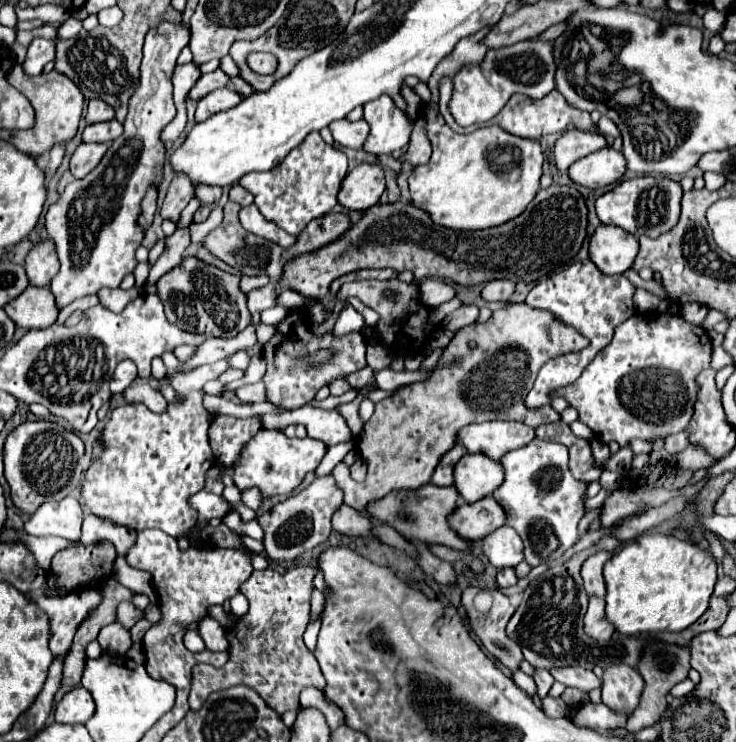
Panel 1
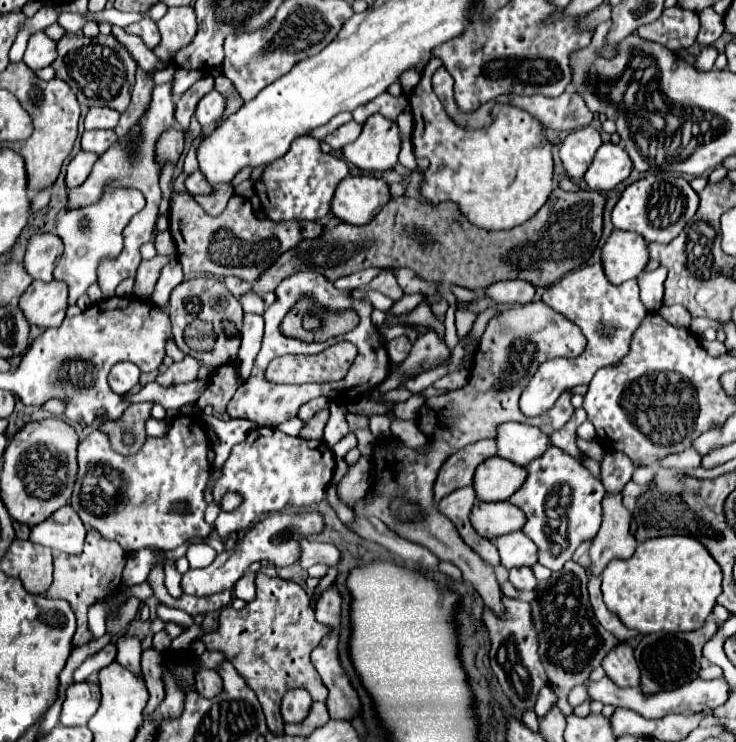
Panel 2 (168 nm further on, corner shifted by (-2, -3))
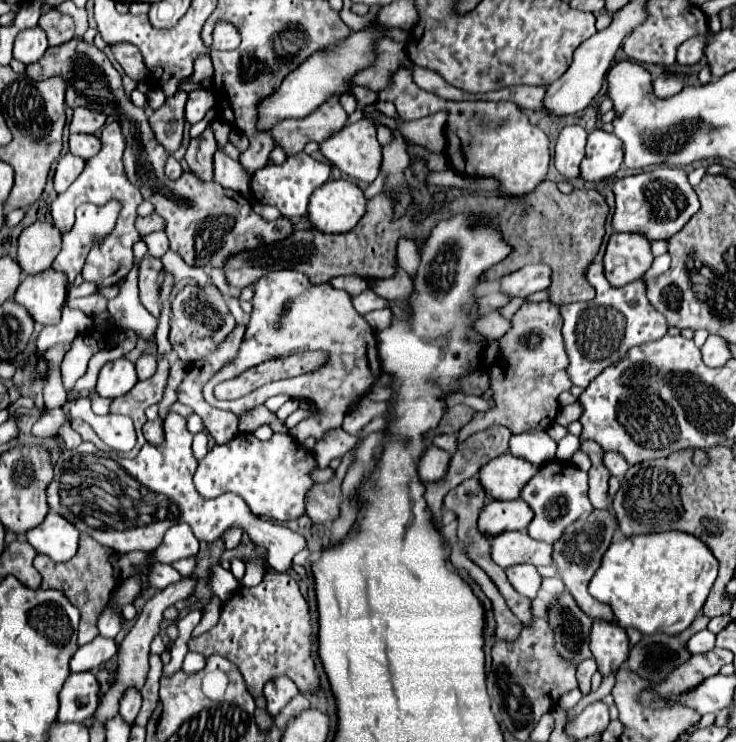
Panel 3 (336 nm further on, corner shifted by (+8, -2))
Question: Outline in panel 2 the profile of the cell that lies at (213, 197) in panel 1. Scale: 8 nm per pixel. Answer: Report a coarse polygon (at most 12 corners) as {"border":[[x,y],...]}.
{"border":[[200,171],[192,173],[186,189],[192,195],[212,195],[212,185]]}

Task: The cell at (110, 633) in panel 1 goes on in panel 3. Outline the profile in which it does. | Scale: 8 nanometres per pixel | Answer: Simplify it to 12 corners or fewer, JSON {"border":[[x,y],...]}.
{"border":[[130,688],[120,704],[120,716],[126,724],[134,724],[140,712],[142,696]]}

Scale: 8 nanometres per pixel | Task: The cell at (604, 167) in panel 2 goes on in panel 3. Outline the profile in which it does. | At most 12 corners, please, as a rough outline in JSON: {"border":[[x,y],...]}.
{"border":[[604,130],[588,134],[580,178],[600,182],[618,172],[622,142]]}

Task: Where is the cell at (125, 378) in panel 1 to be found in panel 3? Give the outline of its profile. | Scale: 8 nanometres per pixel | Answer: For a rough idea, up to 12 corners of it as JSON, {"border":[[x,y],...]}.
{"border":[[118,358],[102,366],[96,392],[124,396],[138,382],[134,364]]}

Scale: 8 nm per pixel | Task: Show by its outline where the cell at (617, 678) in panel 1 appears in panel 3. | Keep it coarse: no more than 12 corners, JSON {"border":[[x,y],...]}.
{"border":[[596,618],[590,650],[608,676],[628,658],[628,634]]}

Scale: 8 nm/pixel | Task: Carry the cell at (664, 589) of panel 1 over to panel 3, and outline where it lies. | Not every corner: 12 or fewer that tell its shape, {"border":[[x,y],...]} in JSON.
{"border":[[678,530],[610,544],[590,594],[622,628],[680,634],[716,556]]}

